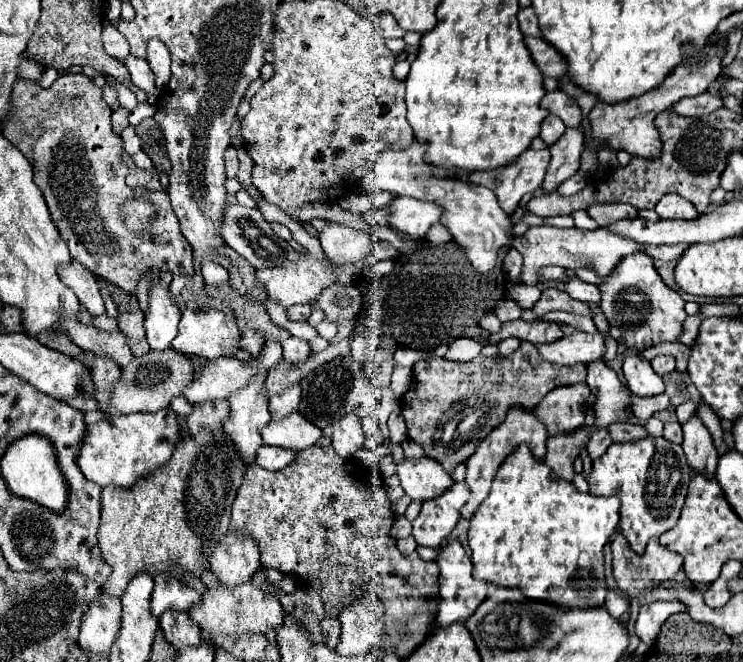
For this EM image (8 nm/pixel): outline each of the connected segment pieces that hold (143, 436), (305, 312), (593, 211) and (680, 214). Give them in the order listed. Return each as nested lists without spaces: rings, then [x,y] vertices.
[[[162,409],[160,413],[132,413],[128,417],[114,417],[112,421],[104,419],[86,427],[76,463],[84,477],[100,487],[110,483],[118,487],[130,487],[140,475],[146,475],[152,469],[168,463],[174,443],[178,441],[178,433],[178,417],[172,409]]]
[[[298,303],[298,305],[292,305],[286,309],[286,315],[290,321],[308,321],[312,309],[308,303]]]
[[[596,203],[596,205],[588,205],[586,213],[598,223],[598,225],[610,225],[612,221],[624,219],[624,217],[636,217],[636,209],[632,209],[632,205],[624,205],[624,203]]]
[[[668,193],[664,195],[658,205],[654,207],[654,211],[662,217],[662,219],[696,219],[698,213],[694,209],[694,205],[690,201],[686,201],[684,197],[676,195],[676,193]]]

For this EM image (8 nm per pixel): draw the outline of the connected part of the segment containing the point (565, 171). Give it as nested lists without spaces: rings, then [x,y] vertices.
[[[568,127],[566,133],[550,147],[552,161],[542,183],[546,193],[552,193],[562,181],[578,173],[582,149],[584,149],[584,131],[580,127]]]

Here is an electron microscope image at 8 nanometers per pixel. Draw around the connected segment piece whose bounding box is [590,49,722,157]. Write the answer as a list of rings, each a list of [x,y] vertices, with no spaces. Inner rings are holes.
[[[708,49],[708,59],[704,59],[696,69],[688,67],[676,67],[670,77],[664,79],[664,83],[640,97],[632,97],[628,101],[620,103],[598,103],[590,111],[590,125],[594,131],[594,147],[600,149],[600,141],[606,141],[608,147],[612,149],[626,149],[632,155],[642,155],[642,157],[658,157],[660,155],[660,135],[656,133],[656,127],[652,125],[654,117],[664,111],[666,107],[674,105],[682,97],[690,95],[700,95],[708,89],[708,85],[718,77],[722,65],[722,57],[718,49]]]

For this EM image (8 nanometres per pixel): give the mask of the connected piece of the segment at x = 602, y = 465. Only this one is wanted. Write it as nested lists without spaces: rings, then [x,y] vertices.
[[[646,435],[630,443],[612,443],[608,451],[594,461],[588,483],[596,495],[618,495],[622,501],[622,533],[636,553],[644,553],[650,537],[672,529],[684,505],[692,469],[680,445],[664,437]]]

